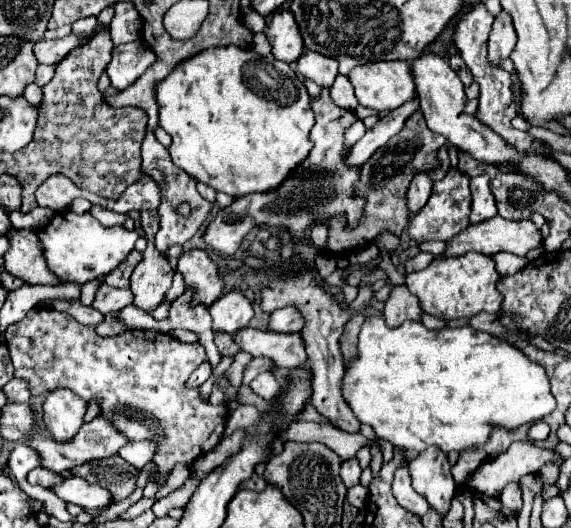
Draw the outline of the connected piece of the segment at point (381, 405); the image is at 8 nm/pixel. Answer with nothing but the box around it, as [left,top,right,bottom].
[341,316,555,454]

